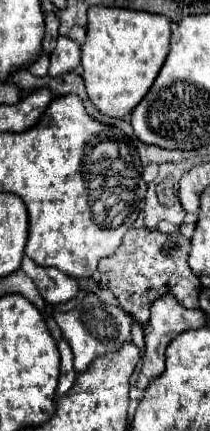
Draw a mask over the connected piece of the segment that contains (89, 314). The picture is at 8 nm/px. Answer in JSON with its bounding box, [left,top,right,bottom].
[56,294,132,374]

